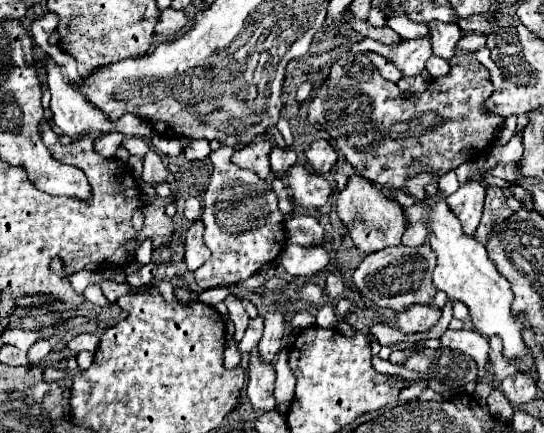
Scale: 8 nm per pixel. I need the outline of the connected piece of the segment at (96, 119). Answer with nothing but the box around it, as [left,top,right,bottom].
[46,58,138,140]

